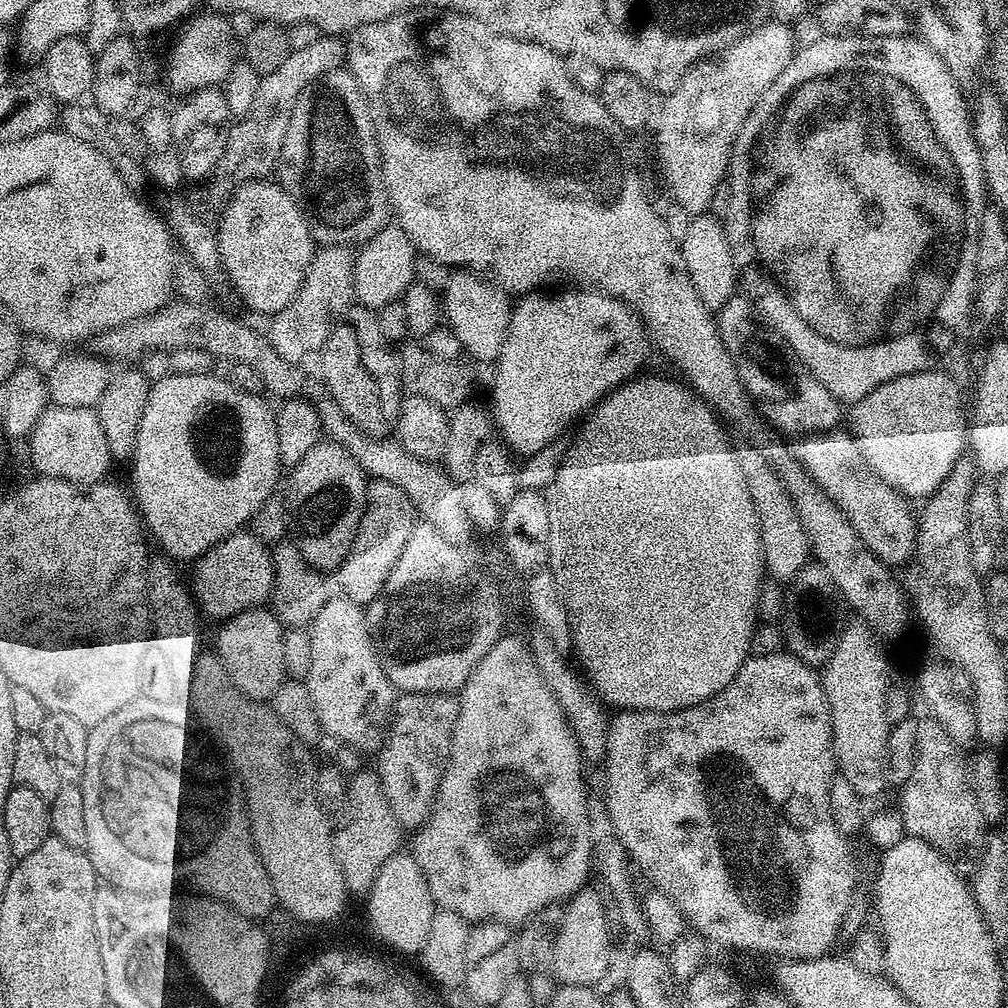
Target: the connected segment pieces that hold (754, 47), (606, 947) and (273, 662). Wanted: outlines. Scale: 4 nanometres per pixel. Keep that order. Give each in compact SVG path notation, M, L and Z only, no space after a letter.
M765 22L747 32L738 42L734 42L721 52L698 60L693 68L680 80L674 91L667 93L664 109L660 112L660 125L656 128L656 148L660 151L660 168L668 183L668 192L676 199L676 204L688 214L704 214L709 211L711 198L721 191L722 181L728 171L732 147L736 145L738 134L754 106L770 90L774 78L790 66L792 55L798 51L798 43L792 37L787 23Z
M592 886L579 888L574 895L568 897L563 908L564 917L559 917L556 929L551 971L560 984L587 988L599 985L599 980L607 974L608 967L612 964L612 936L608 933L609 909L608 912L604 909L603 898L592 889Z
M257 606L249 608L247 612L239 612L238 615L223 621L219 627L220 637L216 640L217 646L220 647L218 655L224 664L224 669L228 671L229 678L232 679L233 686L249 700L267 701L278 691L280 684L286 679L282 666L282 638L285 629L282 627L279 617L267 607Z

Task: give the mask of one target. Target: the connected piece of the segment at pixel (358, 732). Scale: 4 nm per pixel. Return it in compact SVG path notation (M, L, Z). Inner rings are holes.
M348 594L330 595L307 629L310 634L310 674L306 683L321 731L339 743L353 745L361 752L371 754L379 751L386 741L398 696L376 652L365 605L350 597Z

